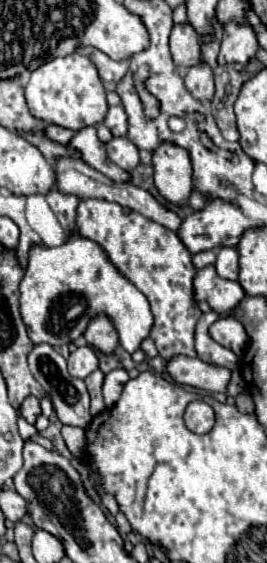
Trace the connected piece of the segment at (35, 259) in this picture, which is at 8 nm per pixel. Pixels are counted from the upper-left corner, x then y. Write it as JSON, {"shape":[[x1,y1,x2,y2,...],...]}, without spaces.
{"shape":[[70,236,70,242,66,246,58,248,34,248,30,252,30,264,26,268,24,280,20,282,20,312,24,318,24,324,28,328,28,336,34,344,50,344,50,346,62,346,74,342,80,334,84,334,86,324,98,316,106,314,120,336,120,346,124,346,126,352,136,352,144,338,150,336,154,326,154,316,150,312,150,304,146,296,130,284,104,256,102,248,88,238,82,236]]}

